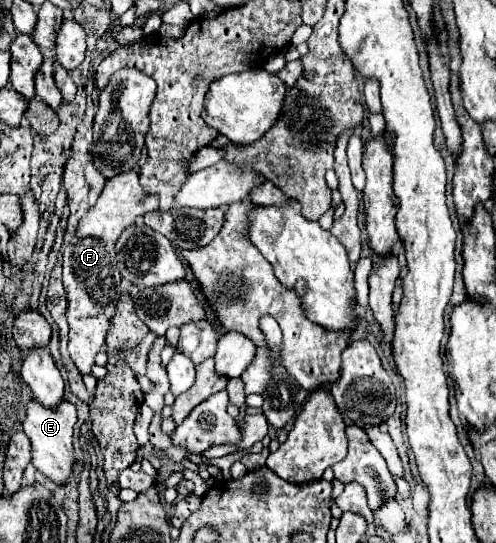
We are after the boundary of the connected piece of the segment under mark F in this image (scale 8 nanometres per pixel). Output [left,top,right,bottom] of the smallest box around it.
[64,171,158,375]

